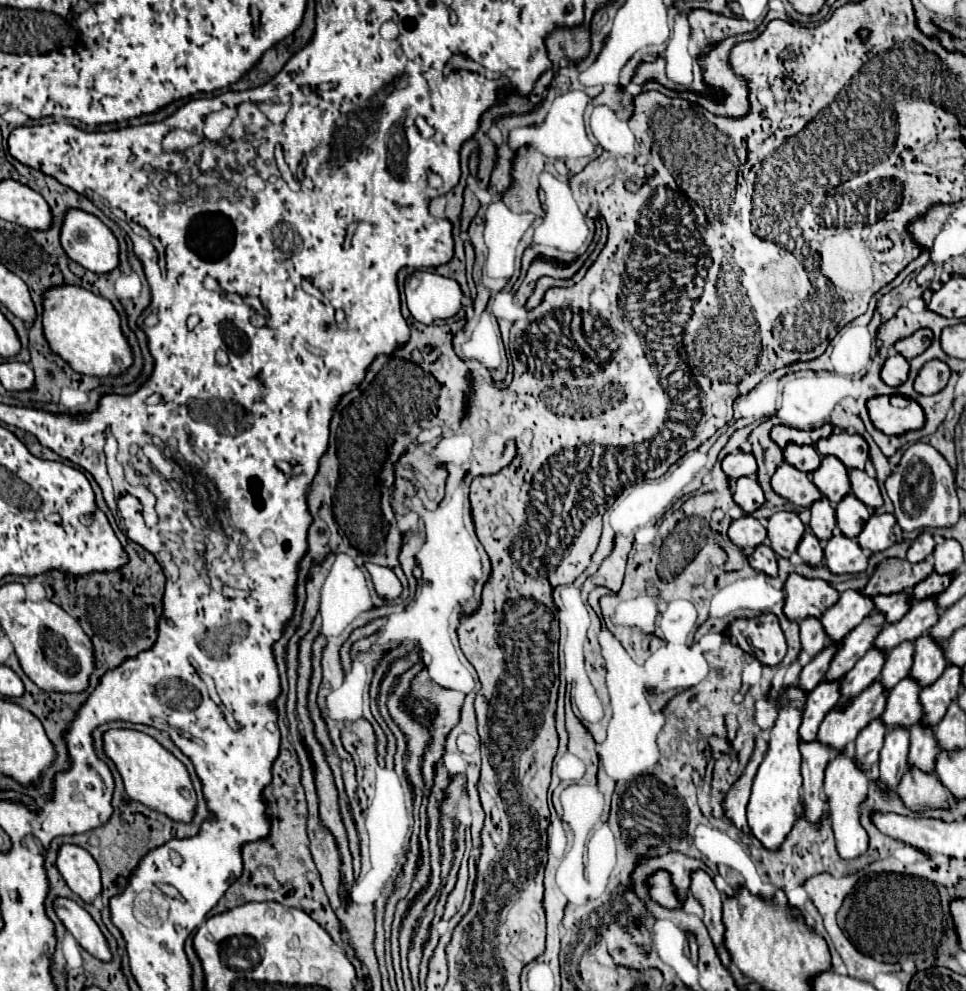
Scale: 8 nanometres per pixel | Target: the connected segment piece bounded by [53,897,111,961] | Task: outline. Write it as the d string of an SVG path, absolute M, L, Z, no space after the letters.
M57 897L53 901L53 907L61 923L67 927L67 931L77 939L77 943L85 951L89 951L93 957L101 961L111 961L111 951L107 947L101 929L83 907L79 907L75 901L67 897Z

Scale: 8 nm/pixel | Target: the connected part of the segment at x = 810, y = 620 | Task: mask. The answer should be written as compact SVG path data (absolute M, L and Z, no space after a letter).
M807 617L807 621L801 621L799 627L801 627L803 651L815 657L827 645L827 633L823 633L823 625L819 625L817 617Z

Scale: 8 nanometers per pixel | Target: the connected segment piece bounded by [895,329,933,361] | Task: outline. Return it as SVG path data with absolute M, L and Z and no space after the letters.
M919 329L919 331L915 331L913 335L909 335L909 337L905 337L905 339L899 339L899 341L895 343L895 349L909 361L909 359L917 357L919 353L923 353L923 351L929 347L931 337L933 337L933 333L931 333L929 329Z

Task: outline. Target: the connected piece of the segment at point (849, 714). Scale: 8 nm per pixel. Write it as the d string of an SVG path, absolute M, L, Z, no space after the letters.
M875 679L867 689L863 689L863 693L859 693L859 697L853 697L845 709L839 709L837 705L827 713L817 739L833 749L845 749L871 719L883 715L883 705L887 705L887 693L883 693L883 685Z

